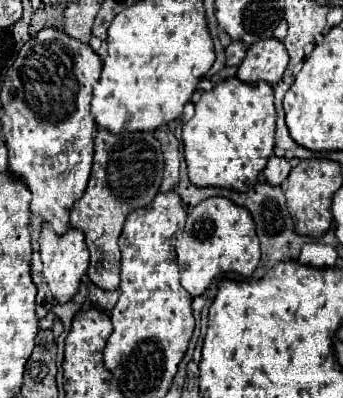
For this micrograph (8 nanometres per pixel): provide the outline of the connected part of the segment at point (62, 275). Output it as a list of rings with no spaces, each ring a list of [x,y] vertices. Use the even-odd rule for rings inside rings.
[[[42,226],[40,258],[42,258],[42,276],[46,278],[46,284],[54,296],[54,300],[60,304],[72,300],[72,296],[80,288],[80,282],[82,282],[88,262],[90,262],[84,234],[80,230],[68,230],[64,236],[58,236],[58,234],[54,234],[54,230],[50,226]]]

